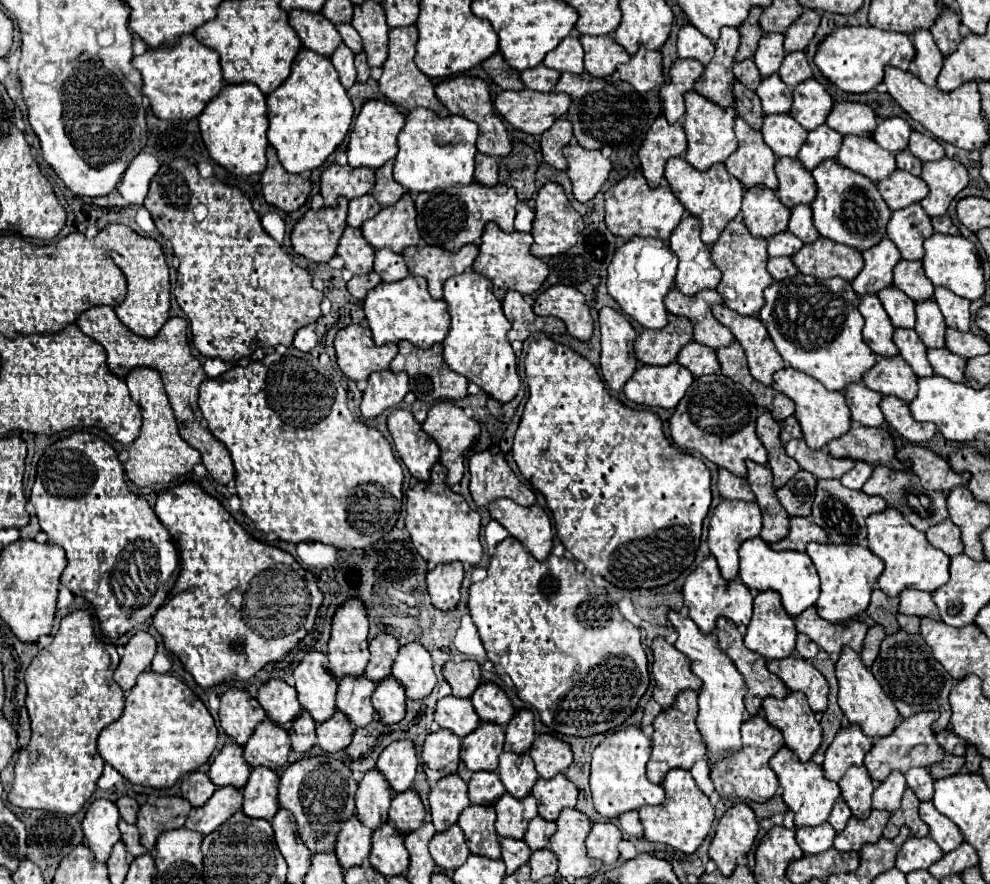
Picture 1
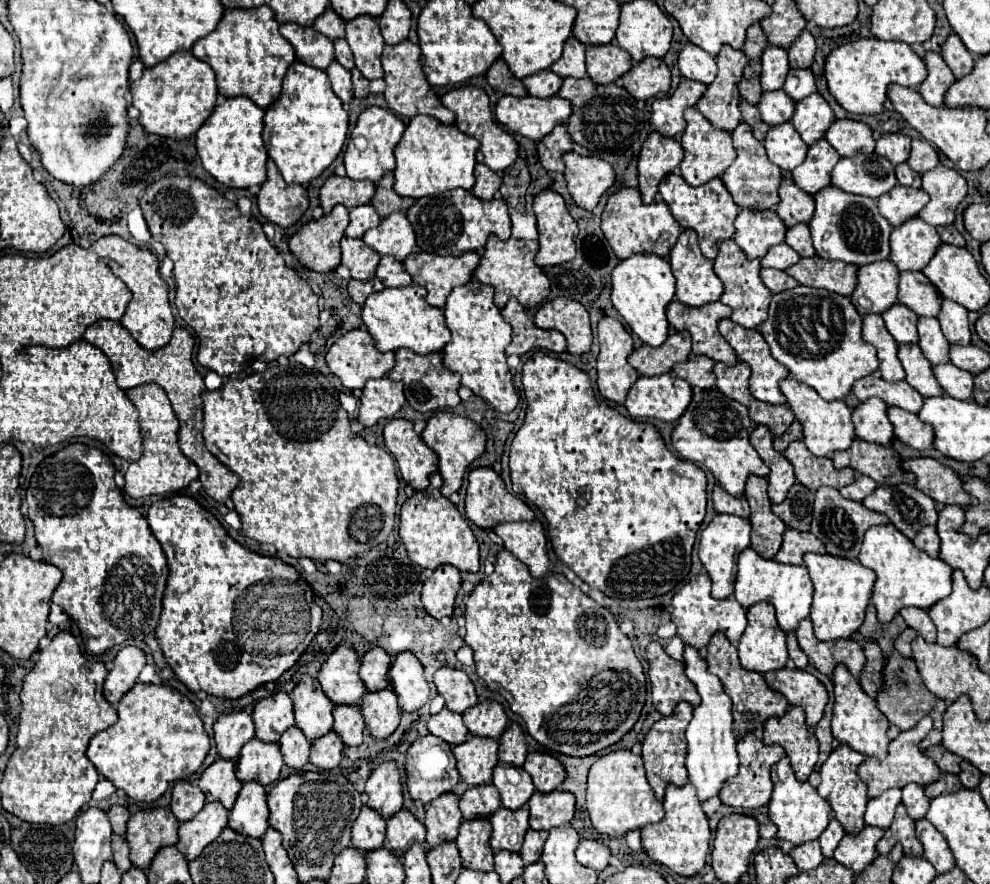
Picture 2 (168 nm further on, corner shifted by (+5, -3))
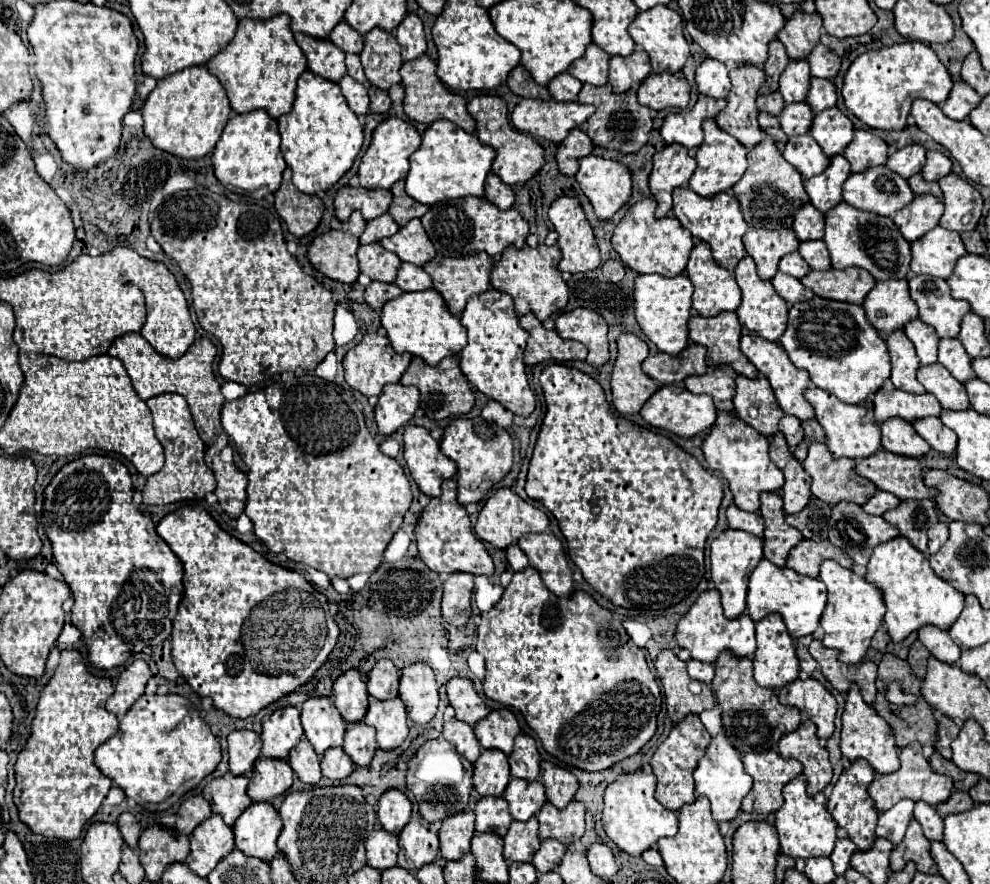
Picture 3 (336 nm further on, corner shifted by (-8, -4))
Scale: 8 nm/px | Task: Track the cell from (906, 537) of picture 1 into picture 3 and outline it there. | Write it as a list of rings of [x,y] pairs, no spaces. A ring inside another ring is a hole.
[[[896,536],[872,552],[866,578],[884,592],[884,604],[888,608],[884,624],[894,642],[904,640],[910,632],[920,630],[926,624],[948,630],[964,608],[962,592],[958,592],[948,580],[936,576],[930,568],[930,558],[918,552],[904,536]]]

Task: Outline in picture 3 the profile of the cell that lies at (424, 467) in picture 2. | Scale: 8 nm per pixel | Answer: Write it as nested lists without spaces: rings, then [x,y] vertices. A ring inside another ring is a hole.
[[[422,426],[404,428],[404,460],[426,496],[438,496],[440,484],[456,474],[456,464],[440,452],[438,442]]]

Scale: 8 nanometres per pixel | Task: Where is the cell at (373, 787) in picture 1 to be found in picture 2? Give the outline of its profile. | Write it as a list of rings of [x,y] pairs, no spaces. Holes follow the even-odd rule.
[[[363,807],[353,825],[351,839],[353,847],[365,853],[379,849],[385,839],[385,819],[381,819],[377,811],[369,811],[369,807]]]

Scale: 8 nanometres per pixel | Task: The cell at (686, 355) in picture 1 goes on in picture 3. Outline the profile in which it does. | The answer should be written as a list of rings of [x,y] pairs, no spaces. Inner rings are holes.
[[[716,368],[702,376],[688,376],[684,386],[696,394],[708,394],[714,400],[730,400],[734,396],[734,378],[736,372],[732,368]]]

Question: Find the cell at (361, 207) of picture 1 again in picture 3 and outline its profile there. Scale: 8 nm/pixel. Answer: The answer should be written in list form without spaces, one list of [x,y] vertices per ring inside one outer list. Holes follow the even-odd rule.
[[[382,214],[366,224],[364,234],[360,236],[360,244],[374,244],[380,242],[384,236],[392,236],[398,232],[398,224],[390,214]]]

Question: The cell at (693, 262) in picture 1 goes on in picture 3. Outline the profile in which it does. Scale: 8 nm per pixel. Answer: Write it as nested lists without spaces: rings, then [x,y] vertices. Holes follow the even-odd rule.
[[[698,242],[690,254],[686,274],[694,284],[692,306],[702,316],[716,316],[740,306],[740,288],[732,274],[716,264],[710,246]]]

